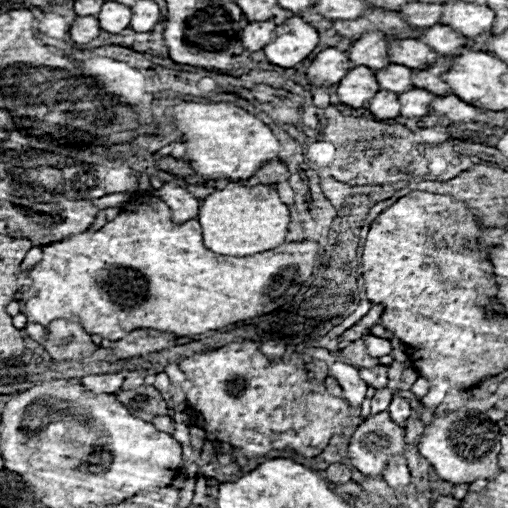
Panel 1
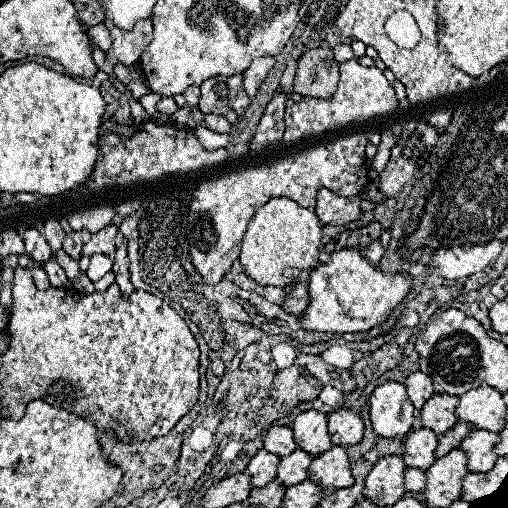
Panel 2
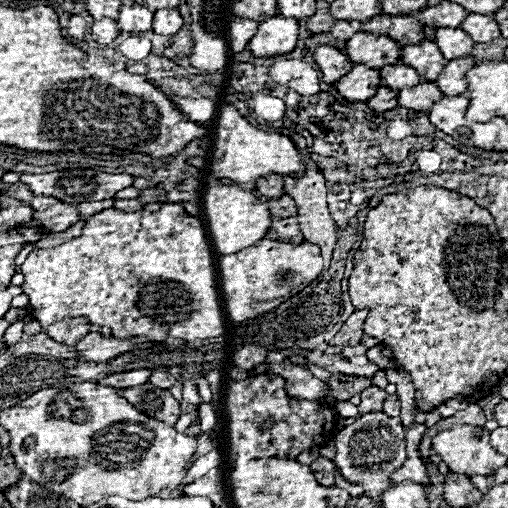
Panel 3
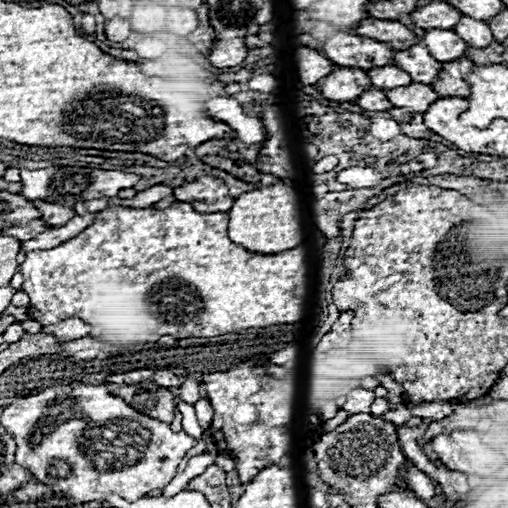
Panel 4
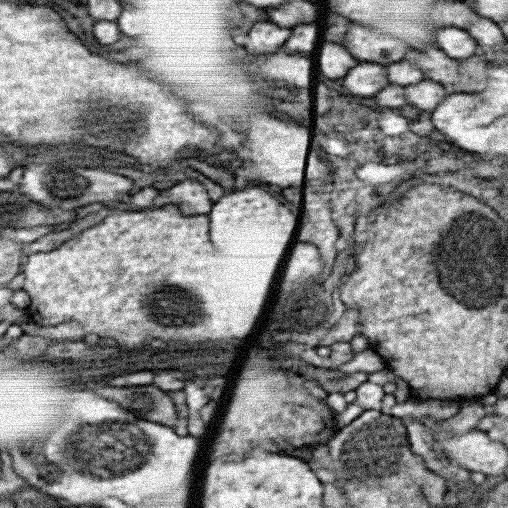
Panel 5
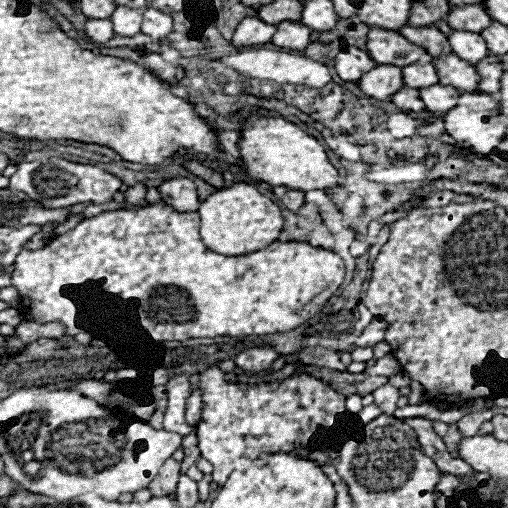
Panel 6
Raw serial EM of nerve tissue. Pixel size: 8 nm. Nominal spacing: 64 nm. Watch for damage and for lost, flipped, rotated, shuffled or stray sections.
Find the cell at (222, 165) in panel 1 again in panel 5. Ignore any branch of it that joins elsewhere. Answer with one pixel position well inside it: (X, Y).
(274, 152)

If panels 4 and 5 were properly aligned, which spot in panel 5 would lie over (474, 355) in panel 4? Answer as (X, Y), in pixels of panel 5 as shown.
(480, 352)

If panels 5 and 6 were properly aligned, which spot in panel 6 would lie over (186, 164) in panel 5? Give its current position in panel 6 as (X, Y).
(175, 162)

